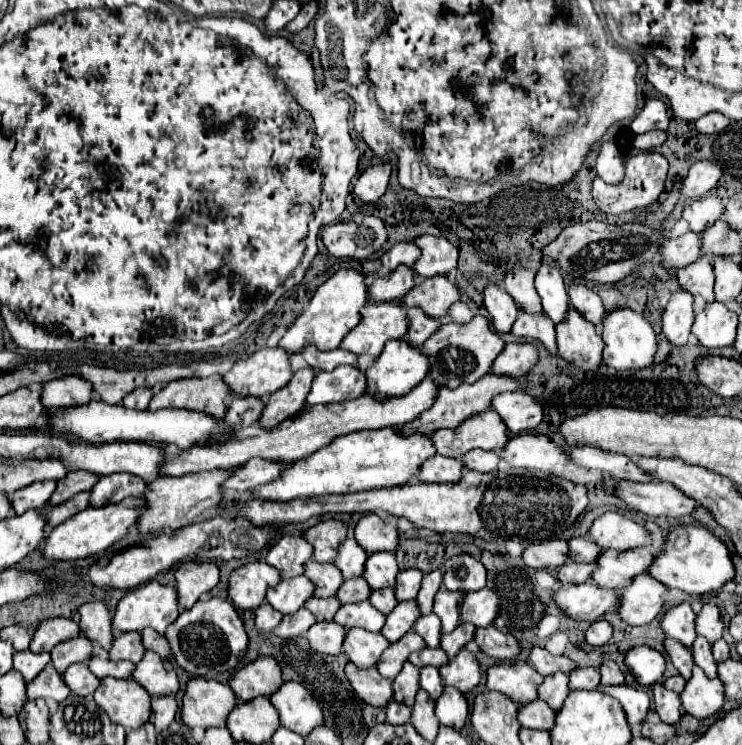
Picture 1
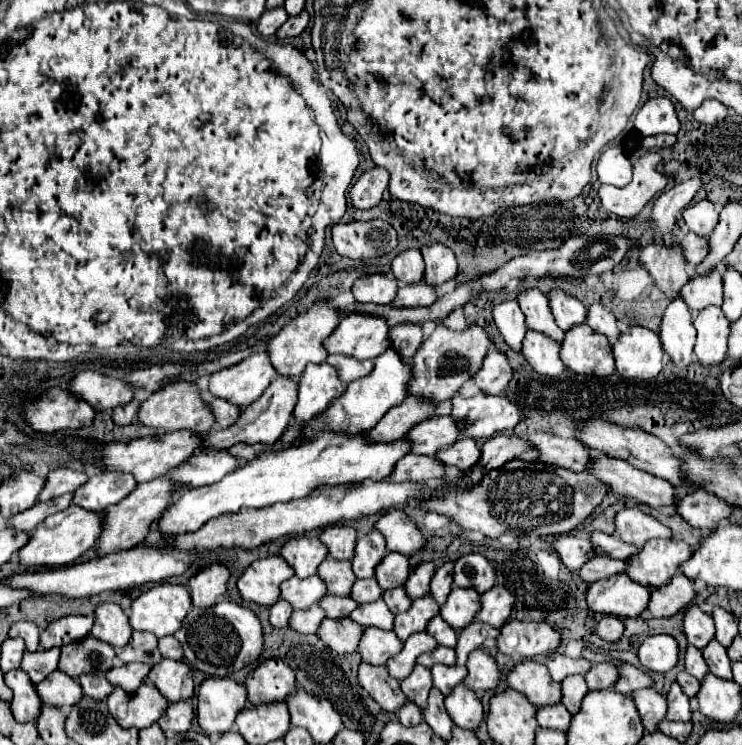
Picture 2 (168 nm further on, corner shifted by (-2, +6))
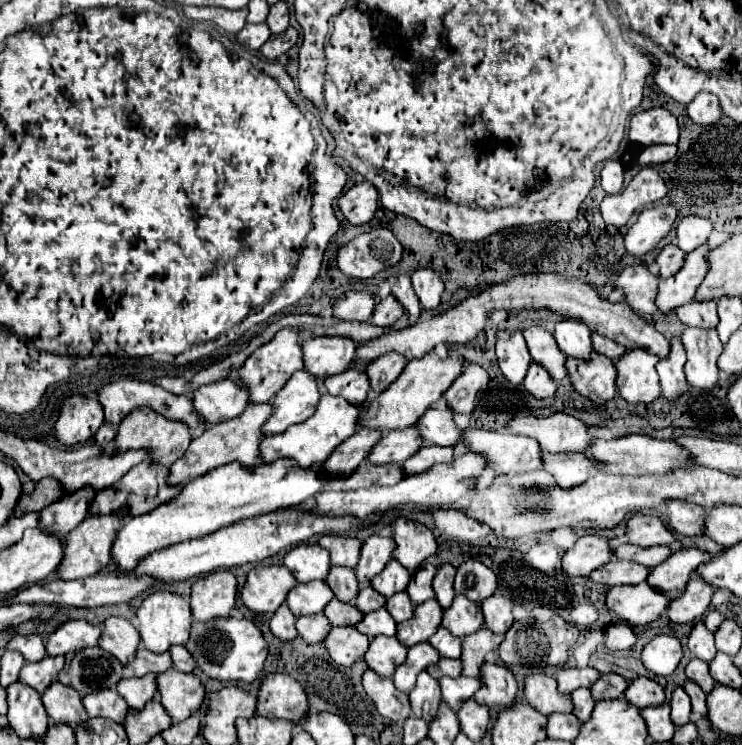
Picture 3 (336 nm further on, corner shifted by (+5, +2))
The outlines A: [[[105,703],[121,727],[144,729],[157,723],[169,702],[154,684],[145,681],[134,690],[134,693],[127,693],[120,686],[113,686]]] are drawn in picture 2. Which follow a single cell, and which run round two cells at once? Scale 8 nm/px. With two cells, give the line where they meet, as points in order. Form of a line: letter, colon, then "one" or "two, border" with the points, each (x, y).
A: one

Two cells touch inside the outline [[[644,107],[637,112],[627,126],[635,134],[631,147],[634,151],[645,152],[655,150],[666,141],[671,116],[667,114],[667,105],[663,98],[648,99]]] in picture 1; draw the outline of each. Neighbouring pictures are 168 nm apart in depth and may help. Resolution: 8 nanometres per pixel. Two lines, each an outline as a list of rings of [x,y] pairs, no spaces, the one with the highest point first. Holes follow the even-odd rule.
[[[663,98],[648,99],[644,107],[637,112],[633,120],[628,121],[627,126],[637,135],[648,133],[652,130],[667,131],[671,116],[667,114],[667,105]]]
[[[652,130],[642,135],[637,135],[633,139],[631,147],[636,147],[634,151],[645,152],[655,150],[666,141],[667,133],[665,131]]]

